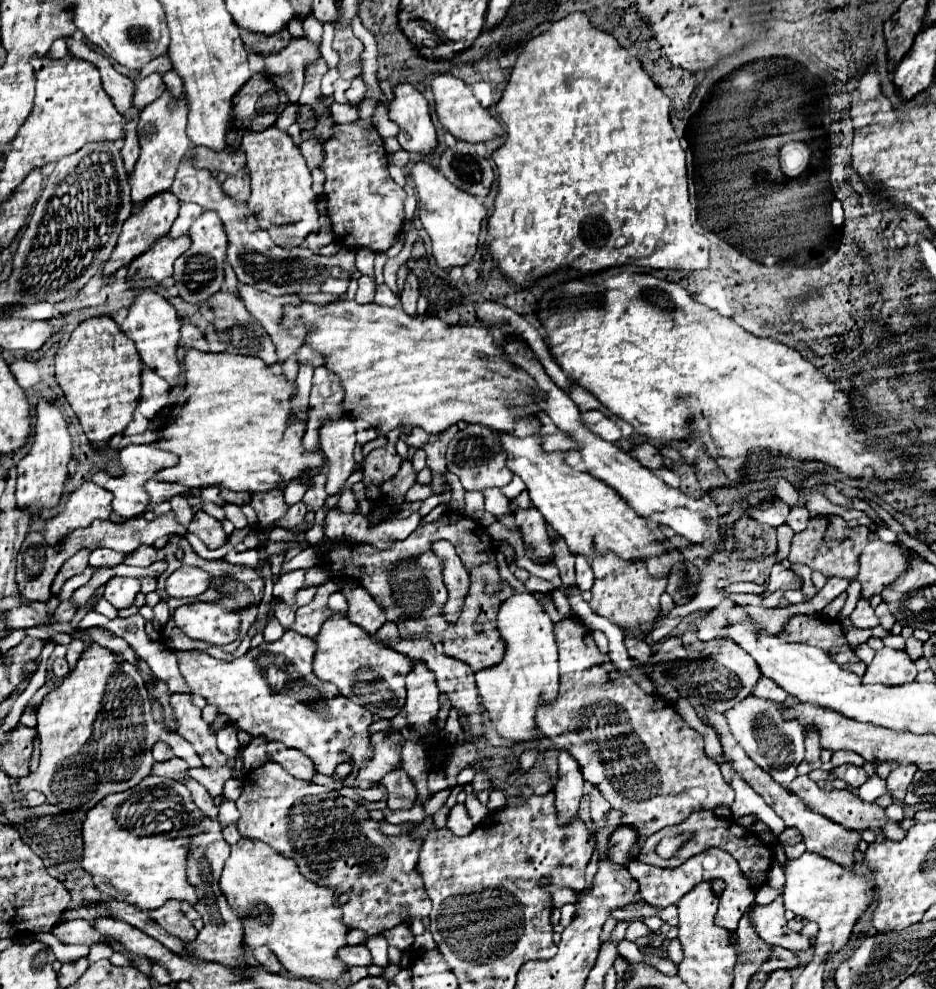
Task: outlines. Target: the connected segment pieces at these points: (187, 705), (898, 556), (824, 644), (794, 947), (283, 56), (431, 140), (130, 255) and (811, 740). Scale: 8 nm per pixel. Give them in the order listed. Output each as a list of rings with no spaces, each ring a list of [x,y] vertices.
[[[174,693],[170,697],[172,709],[176,713],[176,719],[180,723],[178,733],[190,741],[200,755],[204,767],[222,767],[226,765],[226,757],[210,757],[212,753],[218,753],[216,747],[216,733],[212,731],[212,725],[202,721],[202,711],[192,705],[190,695]]]
[[[880,539],[870,541],[858,559],[860,571],[854,577],[862,585],[862,597],[880,595],[886,585],[906,571],[908,561],[910,555],[900,545],[884,545]]]
[[[792,617],[790,623],[786,625],[786,631],[782,633],[784,639],[796,641],[796,643],[808,643],[812,647],[828,649],[836,663],[844,665],[850,661],[858,661],[854,651],[850,649],[840,623],[824,619],[822,617]]]
[[[778,897],[770,905],[754,905],[750,919],[756,927],[756,933],[770,945],[778,945],[790,951],[806,951],[812,943],[804,935],[788,929],[788,921],[784,917],[784,901]]]
[[[292,39],[286,49],[280,53],[272,53],[264,57],[264,75],[268,75],[276,87],[280,87],[290,103],[298,103],[302,83],[304,83],[304,69],[308,63],[320,57],[320,47],[310,43],[308,39]]]
[[[402,83],[394,87],[394,101],[390,103],[388,117],[400,127],[398,143],[404,151],[430,155],[438,147],[428,103],[412,85]]]
[[[168,191],[168,193],[156,195],[154,199],[148,199],[148,203],[144,203],[144,207],[140,207],[134,215],[130,215],[130,219],[126,219],[126,223],[124,223],[124,229],[118,237],[118,245],[116,245],[112,257],[108,259],[108,263],[102,269],[102,277],[114,275],[118,269],[132,263],[132,259],[136,259],[136,255],[142,255],[144,251],[148,251],[148,247],[152,247],[152,243],[156,243],[156,239],[168,235],[176,215],[178,215],[178,207],[180,207],[180,201],[176,199],[176,195],[172,195]]]
[[[812,731],[806,735],[806,759],[798,765],[798,773],[800,775],[808,775],[810,771],[814,769],[820,769],[822,767],[822,761],[820,761],[820,743],[818,743],[818,735]]]

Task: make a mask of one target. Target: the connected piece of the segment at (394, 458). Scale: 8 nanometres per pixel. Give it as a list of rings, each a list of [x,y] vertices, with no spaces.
[[[388,443],[382,449],[374,449],[366,459],[364,459],[364,485],[374,483],[382,485],[386,477],[394,477],[400,469],[400,455],[396,453],[396,447]]]

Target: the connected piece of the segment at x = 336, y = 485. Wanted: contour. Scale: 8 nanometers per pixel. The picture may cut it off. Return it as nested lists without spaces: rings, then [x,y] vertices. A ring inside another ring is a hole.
[[[342,417],[336,421],[324,423],[320,429],[320,443],[322,443],[322,453],[326,455],[326,461],[330,465],[330,471],[326,477],[326,493],[338,495],[342,493],[346,479],[356,469],[354,421],[348,417]]]

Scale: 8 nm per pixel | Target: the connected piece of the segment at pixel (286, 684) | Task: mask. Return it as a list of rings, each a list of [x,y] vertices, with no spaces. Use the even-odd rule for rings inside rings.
[[[286,631],[280,641],[262,643],[234,661],[218,661],[204,651],[178,651],[176,655],[192,695],[202,695],[208,703],[218,705],[220,713],[228,715],[232,725],[252,737],[280,741],[288,749],[302,751],[310,757],[318,773],[334,775],[336,767],[348,761],[362,769],[372,759],[372,713],[344,699],[340,693],[324,693],[324,683],[312,673],[312,659],[316,655],[314,639]]]

